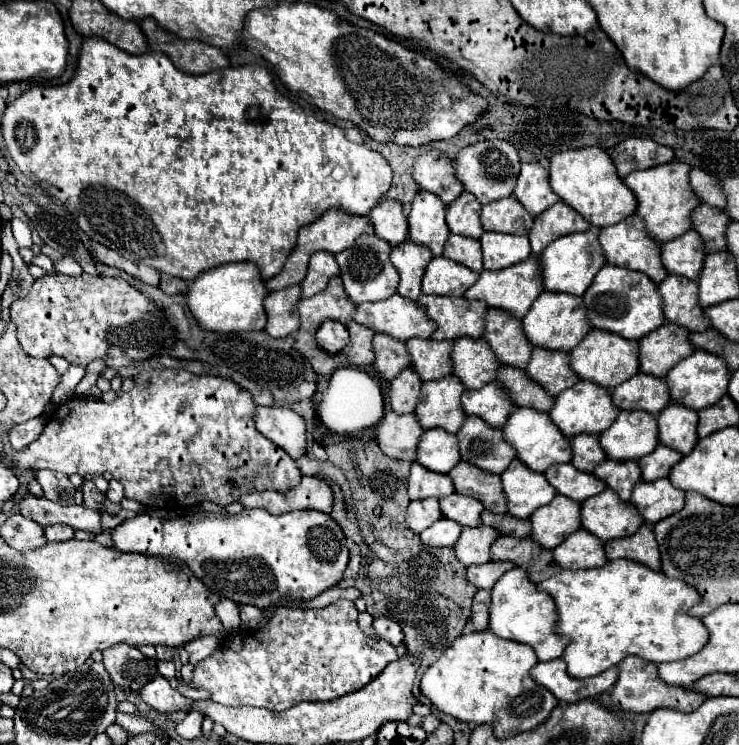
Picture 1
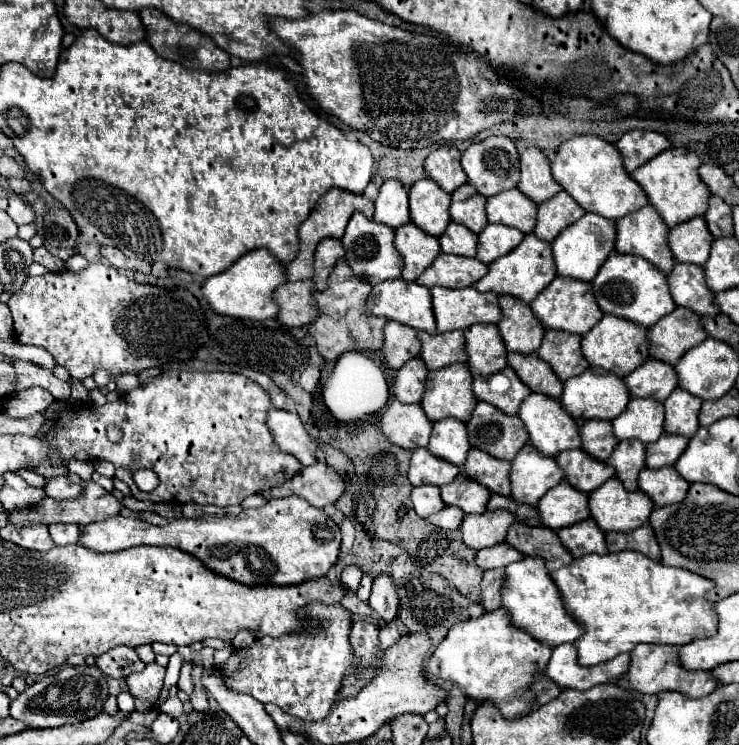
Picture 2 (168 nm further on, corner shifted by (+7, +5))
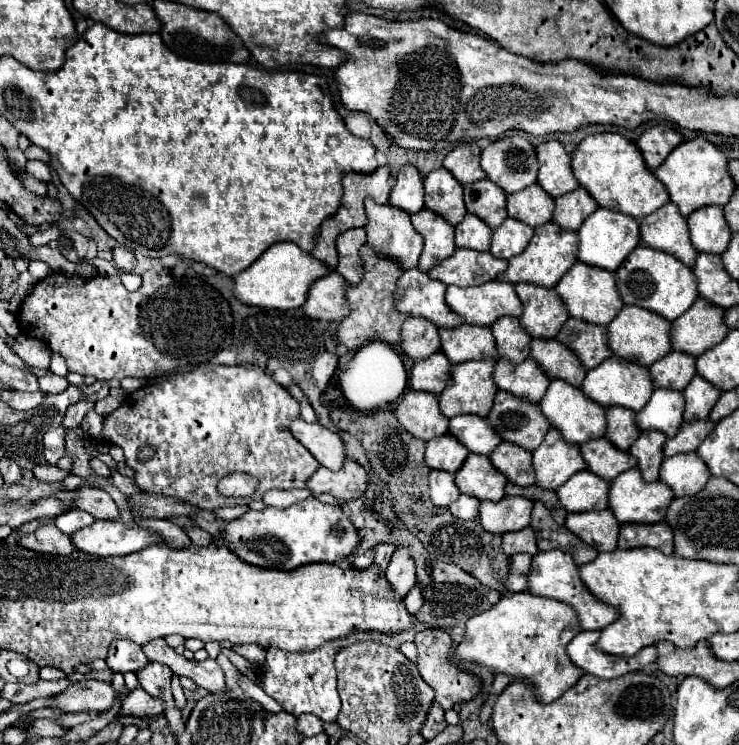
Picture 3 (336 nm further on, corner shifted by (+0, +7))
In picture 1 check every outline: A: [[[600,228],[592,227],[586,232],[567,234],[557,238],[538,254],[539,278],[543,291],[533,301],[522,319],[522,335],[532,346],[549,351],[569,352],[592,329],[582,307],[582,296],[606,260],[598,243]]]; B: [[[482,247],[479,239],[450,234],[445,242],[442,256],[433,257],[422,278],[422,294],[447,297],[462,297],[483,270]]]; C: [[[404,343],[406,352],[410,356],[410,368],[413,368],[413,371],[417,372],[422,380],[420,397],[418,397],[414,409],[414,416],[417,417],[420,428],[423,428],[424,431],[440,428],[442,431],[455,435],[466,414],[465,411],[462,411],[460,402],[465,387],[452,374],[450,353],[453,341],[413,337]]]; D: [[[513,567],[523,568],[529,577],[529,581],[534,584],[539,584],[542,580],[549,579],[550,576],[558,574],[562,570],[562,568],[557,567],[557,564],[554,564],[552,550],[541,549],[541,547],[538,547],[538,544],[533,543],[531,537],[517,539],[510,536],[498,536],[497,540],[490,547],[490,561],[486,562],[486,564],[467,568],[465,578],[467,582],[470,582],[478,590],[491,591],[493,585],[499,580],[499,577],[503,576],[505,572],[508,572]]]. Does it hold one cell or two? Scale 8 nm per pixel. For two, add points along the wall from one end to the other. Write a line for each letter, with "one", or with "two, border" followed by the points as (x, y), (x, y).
A: two, border (543, 290), (550, 293), (571, 294), (581, 297)
B: two, border (442, 256), (461, 263), (478, 273)
C: two, border (451, 373), (449, 372), (438, 379), (422, 381)
D: two, border (490, 561), (508, 560), (514, 566)

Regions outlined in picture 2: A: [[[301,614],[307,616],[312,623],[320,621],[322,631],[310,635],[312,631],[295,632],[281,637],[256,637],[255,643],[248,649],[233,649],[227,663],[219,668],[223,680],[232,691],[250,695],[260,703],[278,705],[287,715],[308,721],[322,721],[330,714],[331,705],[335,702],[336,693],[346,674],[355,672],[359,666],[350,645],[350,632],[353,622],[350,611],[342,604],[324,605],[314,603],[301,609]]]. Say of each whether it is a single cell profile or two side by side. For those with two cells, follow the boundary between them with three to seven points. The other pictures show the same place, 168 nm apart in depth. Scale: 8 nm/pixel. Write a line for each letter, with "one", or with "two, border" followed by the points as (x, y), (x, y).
A: one

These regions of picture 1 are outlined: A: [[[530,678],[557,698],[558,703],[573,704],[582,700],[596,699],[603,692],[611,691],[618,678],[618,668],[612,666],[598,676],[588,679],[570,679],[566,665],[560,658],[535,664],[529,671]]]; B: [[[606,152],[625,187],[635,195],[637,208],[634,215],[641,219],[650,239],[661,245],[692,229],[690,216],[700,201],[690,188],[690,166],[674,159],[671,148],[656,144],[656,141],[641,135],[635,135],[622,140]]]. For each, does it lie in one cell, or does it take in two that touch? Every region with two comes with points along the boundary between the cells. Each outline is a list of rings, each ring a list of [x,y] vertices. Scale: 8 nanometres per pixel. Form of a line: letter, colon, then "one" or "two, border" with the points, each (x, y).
A: one
B: two, border (674, 159), (645, 169), (635, 169), (621, 178)

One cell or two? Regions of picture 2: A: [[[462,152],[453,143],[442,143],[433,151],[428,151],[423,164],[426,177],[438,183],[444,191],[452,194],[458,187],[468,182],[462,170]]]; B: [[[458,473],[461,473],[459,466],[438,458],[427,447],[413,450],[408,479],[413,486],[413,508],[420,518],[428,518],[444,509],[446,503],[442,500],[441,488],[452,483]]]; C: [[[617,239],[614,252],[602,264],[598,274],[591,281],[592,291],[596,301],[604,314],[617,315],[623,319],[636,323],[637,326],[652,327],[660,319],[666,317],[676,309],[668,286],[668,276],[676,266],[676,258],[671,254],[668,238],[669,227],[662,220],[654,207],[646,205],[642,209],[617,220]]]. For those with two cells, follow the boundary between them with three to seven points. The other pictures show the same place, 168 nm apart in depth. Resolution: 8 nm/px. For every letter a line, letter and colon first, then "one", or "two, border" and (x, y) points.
A: one
B: two, border (413, 487), (429, 483), (435, 484), (440, 488)
C: two, border (615, 250), (642, 256), (666, 274)

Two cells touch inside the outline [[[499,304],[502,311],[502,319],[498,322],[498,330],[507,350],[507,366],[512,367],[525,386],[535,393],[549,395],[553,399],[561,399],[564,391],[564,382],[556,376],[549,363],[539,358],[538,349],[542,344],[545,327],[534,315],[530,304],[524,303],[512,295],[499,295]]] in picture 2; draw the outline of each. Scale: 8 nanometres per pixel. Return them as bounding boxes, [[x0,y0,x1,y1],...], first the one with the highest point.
[[498,295,545,353],[507,353,564,399]]

